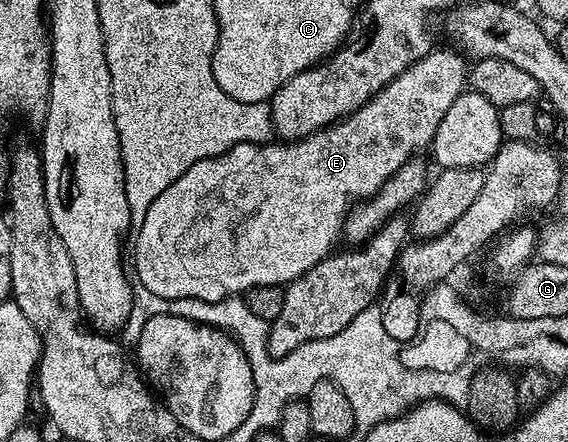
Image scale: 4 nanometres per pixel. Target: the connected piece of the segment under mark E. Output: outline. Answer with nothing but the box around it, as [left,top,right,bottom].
[133,47,469,304]

